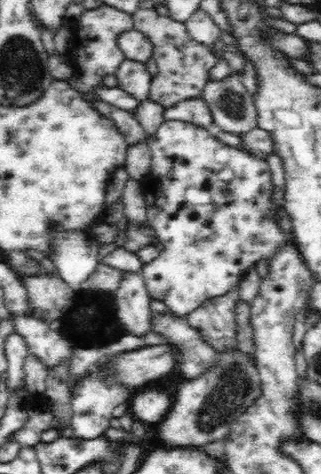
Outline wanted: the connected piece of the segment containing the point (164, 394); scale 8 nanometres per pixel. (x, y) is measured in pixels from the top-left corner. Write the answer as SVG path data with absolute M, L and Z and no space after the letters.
M163 387L141 389L129 401L128 411L134 419L152 427L165 418L174 403L174 393Z

